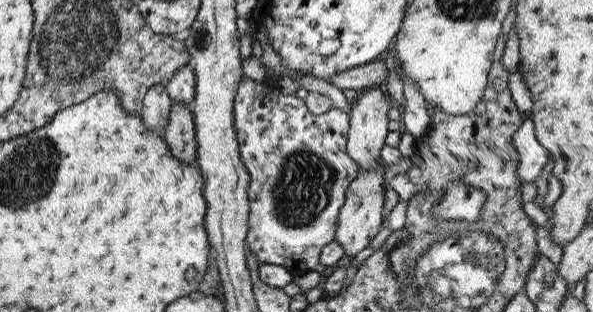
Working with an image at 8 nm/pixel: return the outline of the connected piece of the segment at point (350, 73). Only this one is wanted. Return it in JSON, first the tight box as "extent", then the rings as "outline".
{"extent":[326,61,388,91],"outline":[[[384,61],[366,62],[365,64],[341,71],[326,81],[341,89],[354,89],[362,91],[374,87],[380,87],[387,80],[388,67]]]}

